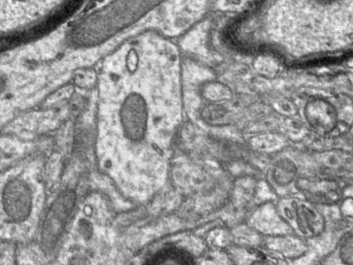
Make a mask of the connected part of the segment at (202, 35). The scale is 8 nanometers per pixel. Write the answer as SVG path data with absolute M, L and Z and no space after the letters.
M205 16L186 33L176 39L183 56L215 68L225 61L225 57L210 45L210 32L213 28L212 16Z

